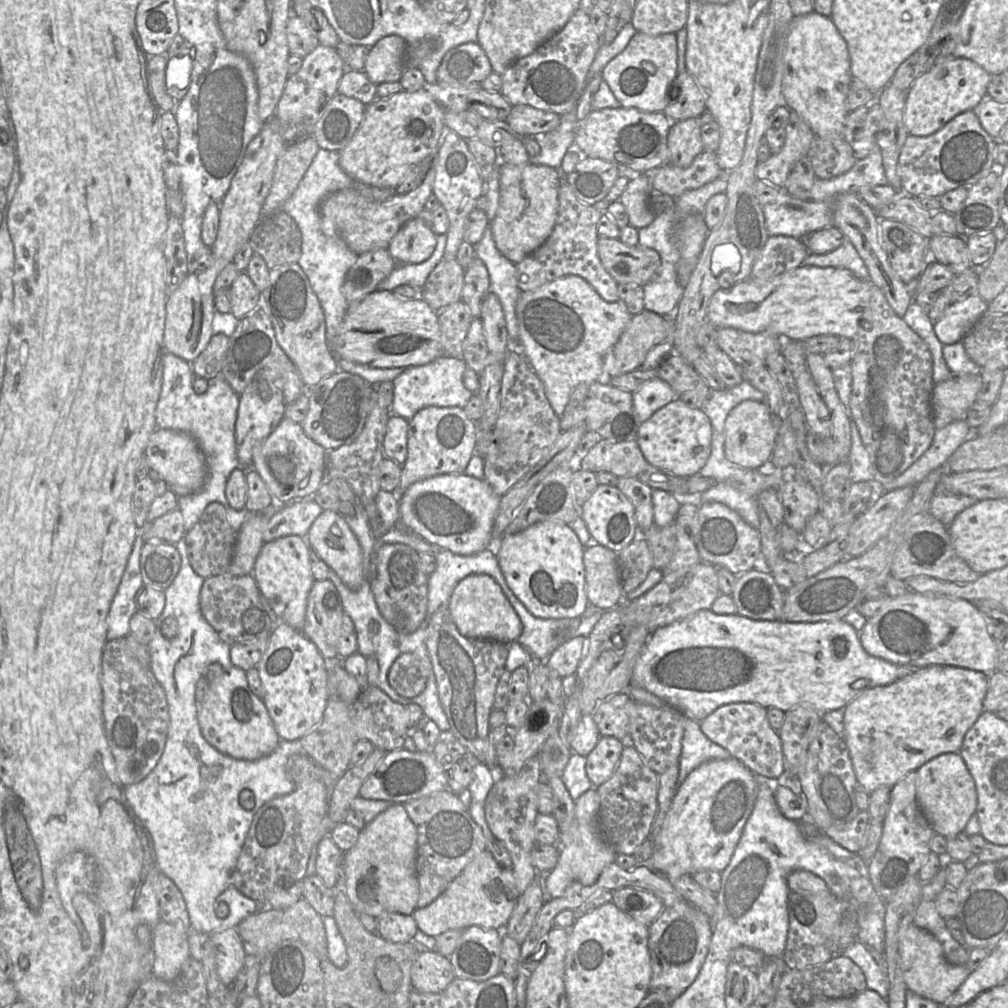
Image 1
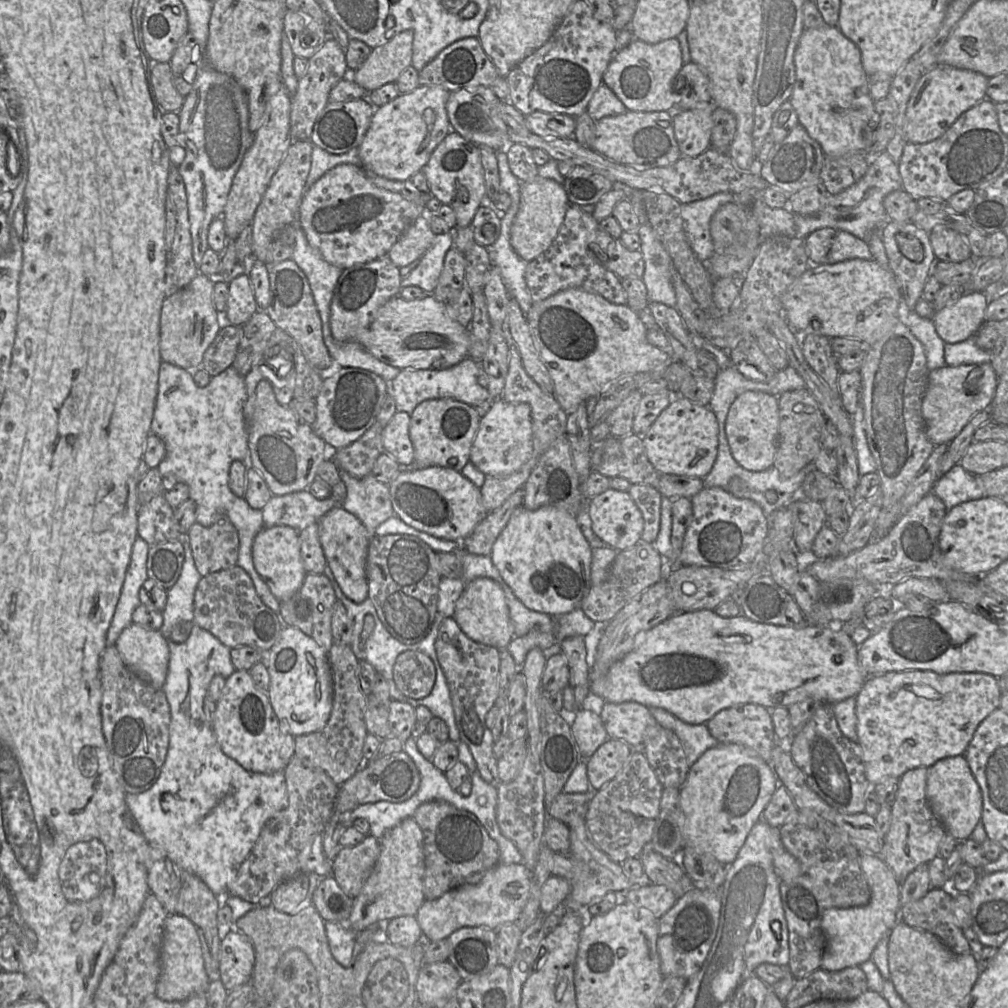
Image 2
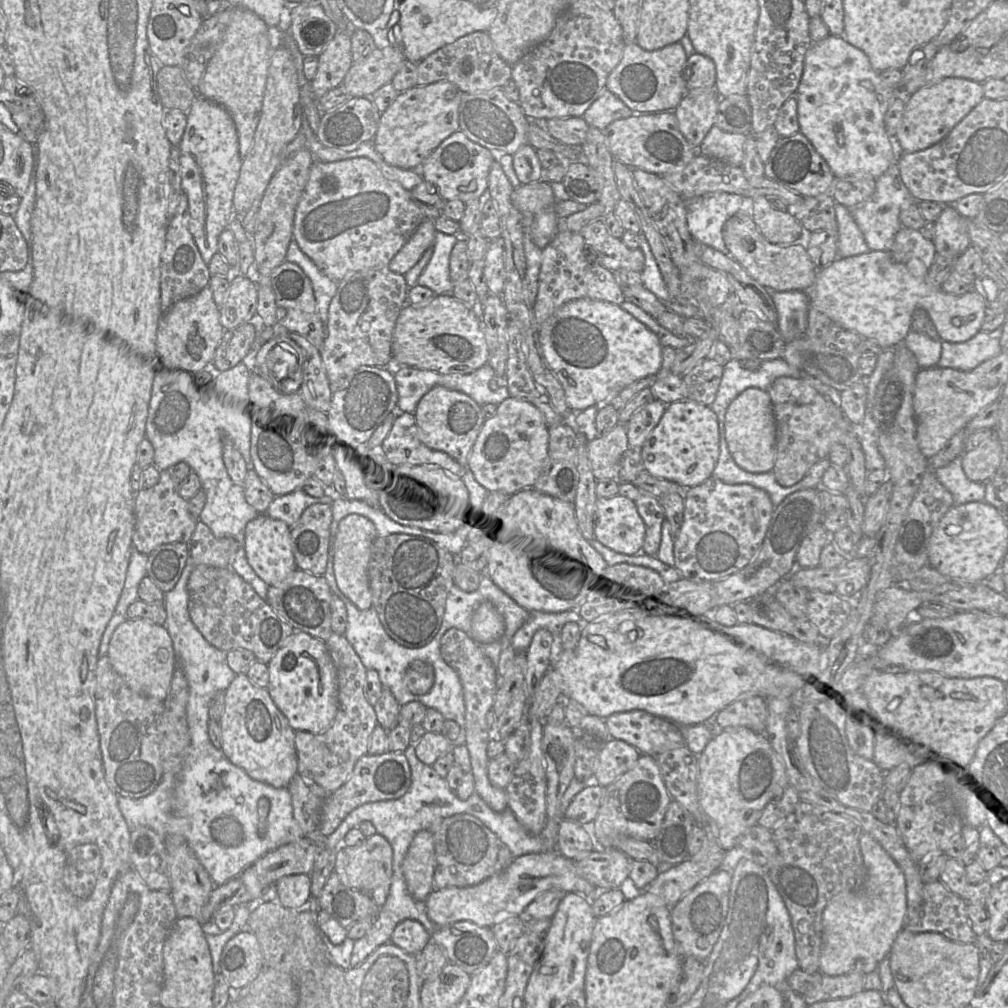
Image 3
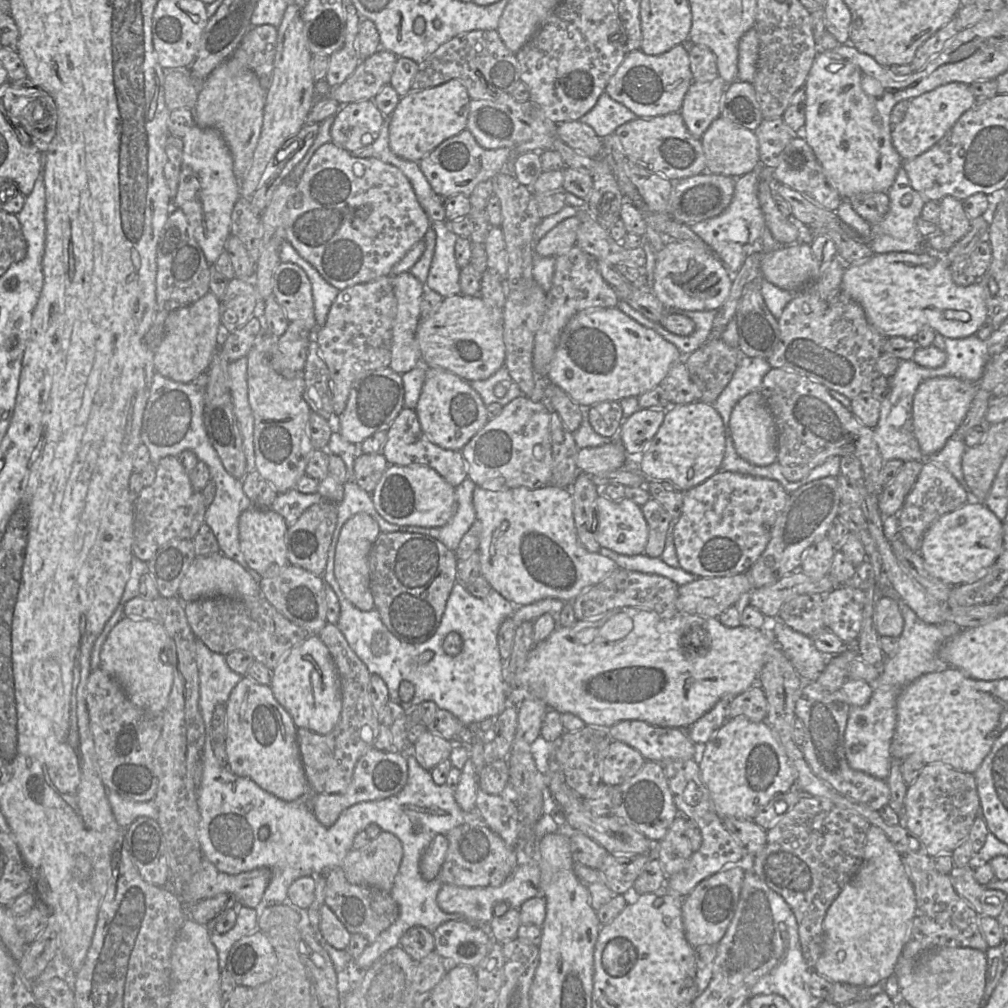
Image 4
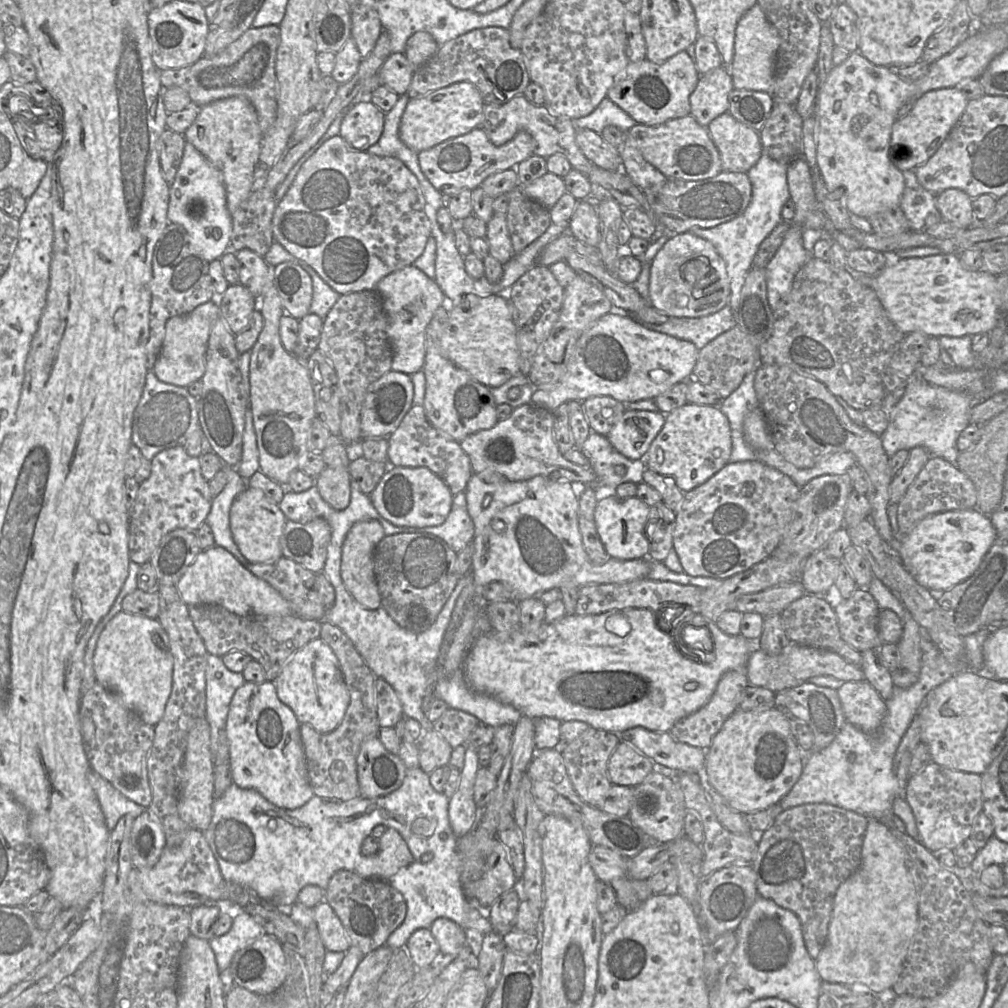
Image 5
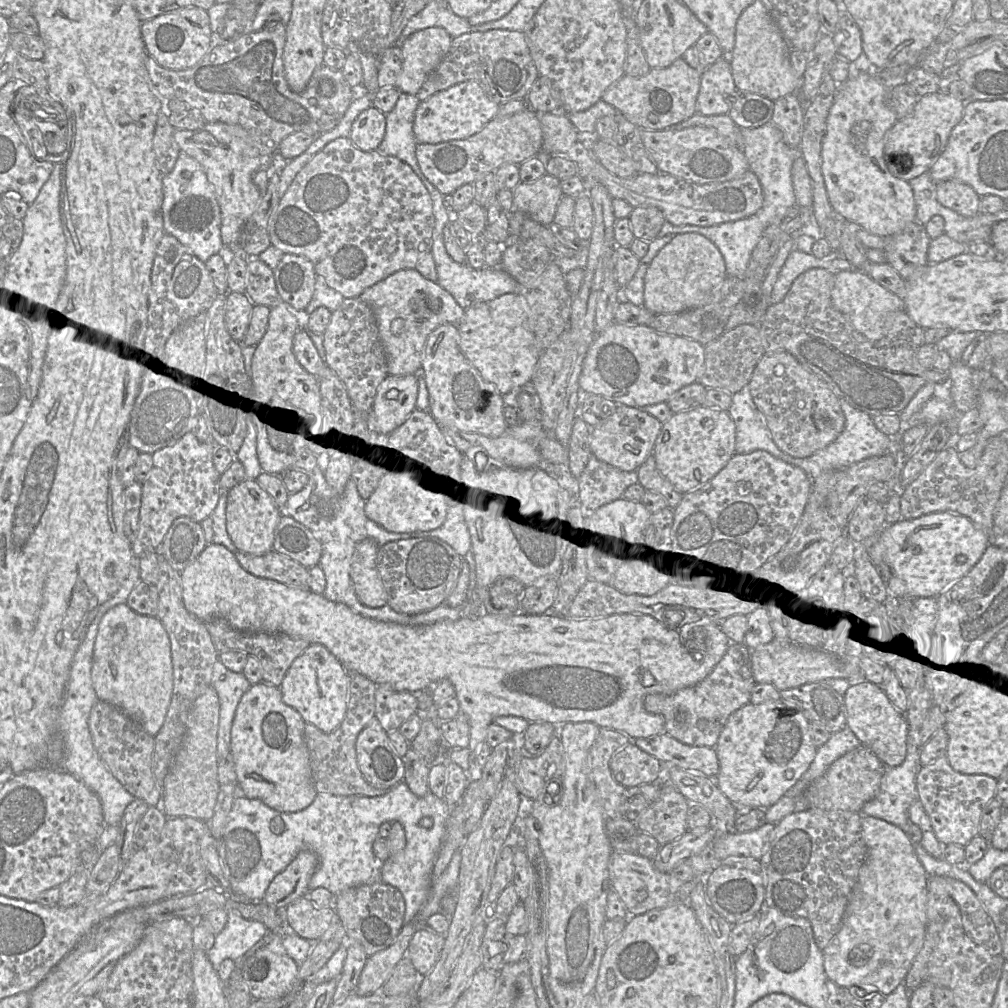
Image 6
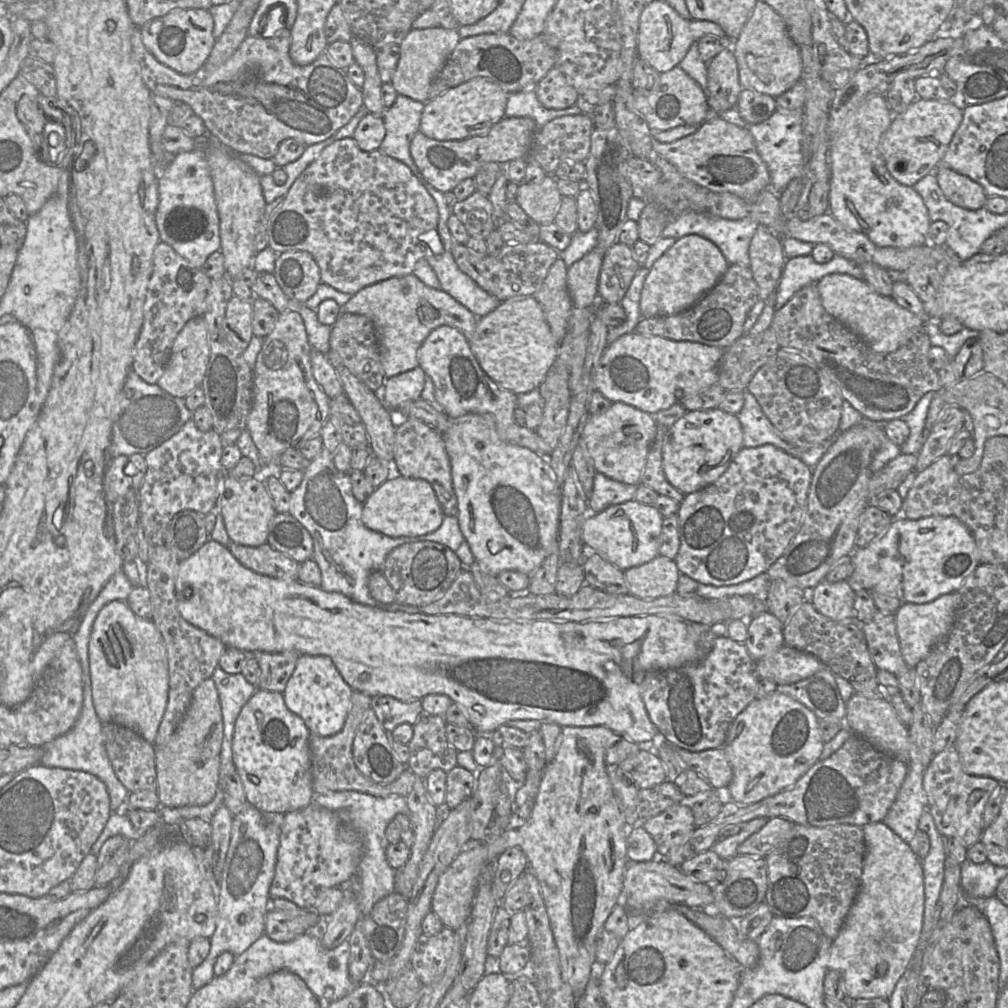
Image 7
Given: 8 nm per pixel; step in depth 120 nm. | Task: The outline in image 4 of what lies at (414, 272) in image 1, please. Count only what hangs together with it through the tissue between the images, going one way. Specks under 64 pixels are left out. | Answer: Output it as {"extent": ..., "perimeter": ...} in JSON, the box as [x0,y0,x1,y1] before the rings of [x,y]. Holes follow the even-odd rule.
{"extent":[426,221,461,298],"perimeter":[[[431,221],[436,233],[434,255],[429,268],[426,289],[433,290],[443,298],[461,293],[460,269],[455,259],[455,243],[459,236],[448,229],[447,221]]]}

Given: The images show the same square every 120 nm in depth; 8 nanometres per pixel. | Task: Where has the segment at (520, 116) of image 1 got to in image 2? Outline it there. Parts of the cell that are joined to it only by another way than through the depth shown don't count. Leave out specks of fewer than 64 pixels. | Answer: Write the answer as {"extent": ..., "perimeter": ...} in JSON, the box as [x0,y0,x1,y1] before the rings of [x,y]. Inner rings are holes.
{"extent":[525,111,576,138],"perimeter":[[[535,111],[525,121],[530,132],[545,138],[569,138],[576,129],[576,118],[567,114]]]}

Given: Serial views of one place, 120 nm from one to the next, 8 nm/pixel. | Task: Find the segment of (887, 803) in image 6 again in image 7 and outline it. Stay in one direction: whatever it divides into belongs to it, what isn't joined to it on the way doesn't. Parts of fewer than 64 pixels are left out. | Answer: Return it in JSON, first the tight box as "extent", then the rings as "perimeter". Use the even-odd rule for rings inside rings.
{"extent":[883,759,928,856],"perimeter":[[[909,759],[907,775],[898,791],[896,799],[890,807],[883,822],[902,840],[908,843],[918,856],[918,840],[916,832],[918,822],[928,799],[923,787],[925,767],[917,761]]]}

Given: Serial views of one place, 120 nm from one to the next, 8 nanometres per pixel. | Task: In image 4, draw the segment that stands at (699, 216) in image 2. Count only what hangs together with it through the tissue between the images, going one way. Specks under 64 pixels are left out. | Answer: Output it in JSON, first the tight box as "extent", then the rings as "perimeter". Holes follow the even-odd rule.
{"extent":[687,166,773,275],"perimeter":[[[758,166],[753,171],[737,178],[732,201],[722,213],[696,223],[687,224],[711,248],[731,275],[738,272],[746,256],[756,249],[764,230],[767,229],[757,192],[760,178],[772,179],[772,170],[773,168]]]}

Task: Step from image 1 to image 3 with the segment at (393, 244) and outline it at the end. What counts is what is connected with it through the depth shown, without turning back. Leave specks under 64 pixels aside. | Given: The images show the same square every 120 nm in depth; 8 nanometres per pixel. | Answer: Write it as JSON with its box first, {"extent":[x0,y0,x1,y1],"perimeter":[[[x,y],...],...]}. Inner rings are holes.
{"extent":[388,218,435,274],"perimeter":[[[425,218],[409,240],[390,260],[388,268],[396,273],[405,274],[420,259],[426,249],[434,245],[435,227],[431,219]]]}

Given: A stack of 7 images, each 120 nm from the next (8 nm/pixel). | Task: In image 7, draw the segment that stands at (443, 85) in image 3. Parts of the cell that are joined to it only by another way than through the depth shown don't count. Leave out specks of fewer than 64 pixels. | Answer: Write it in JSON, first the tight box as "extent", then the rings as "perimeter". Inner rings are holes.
{"extent":[419,78,509,141],"perimeter":[[[472,78],[428,100],[424,105],[419,131],[438,141],[463,140],[486,134],[505,116],[509,94],[488,78]]]}

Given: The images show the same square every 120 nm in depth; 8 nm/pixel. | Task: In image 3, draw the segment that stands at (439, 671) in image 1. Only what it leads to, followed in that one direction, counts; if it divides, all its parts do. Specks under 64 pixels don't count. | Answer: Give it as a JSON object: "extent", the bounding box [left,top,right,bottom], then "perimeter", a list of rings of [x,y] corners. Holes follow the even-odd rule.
{"extent":[440,628,508,812],"perimeter":[[[458,628],[448,629],[440,640],[440,654],[444,661],[458,674],[462,684],[465,703],[466,747],[469,752],[471,770],[474,776],[475,791],[495,812],[508,808],[505,789],[493,786],[488,778],[487,746],[491,739],[491,729],[487,726],[486,714],[493,708],[495,695],[499,687],[497,669],[483,653],[470,635]]]}

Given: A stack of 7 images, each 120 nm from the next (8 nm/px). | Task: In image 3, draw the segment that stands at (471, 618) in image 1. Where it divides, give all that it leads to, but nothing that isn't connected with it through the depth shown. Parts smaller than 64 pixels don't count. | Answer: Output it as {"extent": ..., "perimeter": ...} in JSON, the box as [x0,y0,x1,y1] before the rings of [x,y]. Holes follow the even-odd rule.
{"extent":[470,603,504,643],"perimeter":[[[480,603],[472,615],[470,636],[477,643],[491,643],[499,640],[504,632],[504,618],[493,603]]]}

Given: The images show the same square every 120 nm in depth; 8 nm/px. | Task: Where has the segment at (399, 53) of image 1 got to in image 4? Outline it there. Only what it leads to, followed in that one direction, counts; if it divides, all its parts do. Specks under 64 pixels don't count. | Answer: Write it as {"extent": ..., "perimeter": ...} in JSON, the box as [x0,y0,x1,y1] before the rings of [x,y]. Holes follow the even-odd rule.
{"extent":[326,49,397,105],"perimeter":[[[379,49],[362,59],[344,82],[330,87],[326,97],[336,100],[340,105],[373,100],[384,86],[389,85],[397,58],[394,53]]]}

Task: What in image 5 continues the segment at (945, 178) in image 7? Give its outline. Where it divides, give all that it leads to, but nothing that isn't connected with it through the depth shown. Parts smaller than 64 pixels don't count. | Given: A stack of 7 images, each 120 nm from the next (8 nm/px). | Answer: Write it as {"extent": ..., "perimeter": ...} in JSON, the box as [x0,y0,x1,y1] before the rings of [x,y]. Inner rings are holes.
{"extent":[936,189,976,229],"perimeter":[[[946,189],[936,195],[936,207],[942,221],[967,229],[976,224],[972,198],[960,189]]]}

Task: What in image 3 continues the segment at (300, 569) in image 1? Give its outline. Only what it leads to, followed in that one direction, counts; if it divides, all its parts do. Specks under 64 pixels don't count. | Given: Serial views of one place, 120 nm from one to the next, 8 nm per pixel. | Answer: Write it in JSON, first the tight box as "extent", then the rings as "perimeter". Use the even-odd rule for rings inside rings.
{"extent":[245,513,297,586],"perimeter":[[[260,513],[245,528],[246,558],[256,573],[268,586],[279,584],[297,569],[291,546],[291,528],[282,520]]]}

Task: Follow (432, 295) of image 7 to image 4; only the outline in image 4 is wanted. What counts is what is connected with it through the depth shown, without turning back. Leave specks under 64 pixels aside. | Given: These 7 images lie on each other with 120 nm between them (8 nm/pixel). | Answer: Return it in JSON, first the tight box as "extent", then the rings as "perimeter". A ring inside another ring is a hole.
{"extent":[389,271,426,375],"perimeter":[[[409,271],[390,277],[391,286],[396,298],[396,315],[392,329],[392,354],[389,366],[393,371],[402,375],[406,372],[409,372],[418,365],[424,366],[423,362],[420,361],[420,349],[416,339],[416,330],[421,318],[420,302],[426,286],[418,281]]]}

